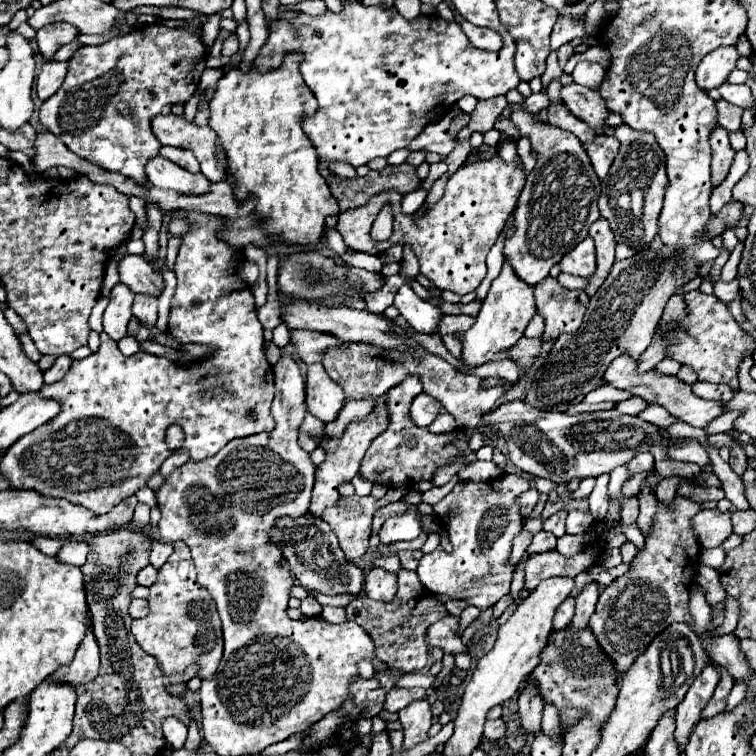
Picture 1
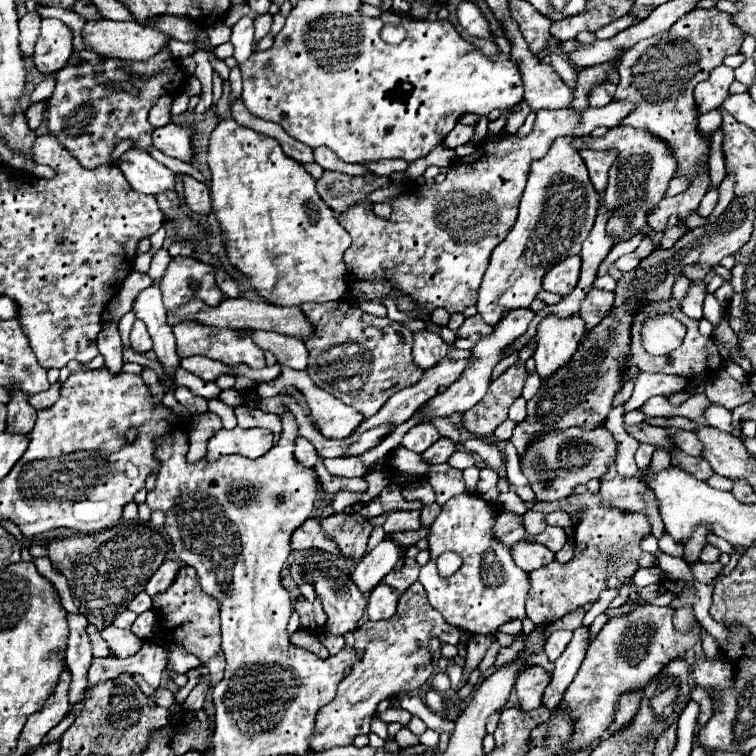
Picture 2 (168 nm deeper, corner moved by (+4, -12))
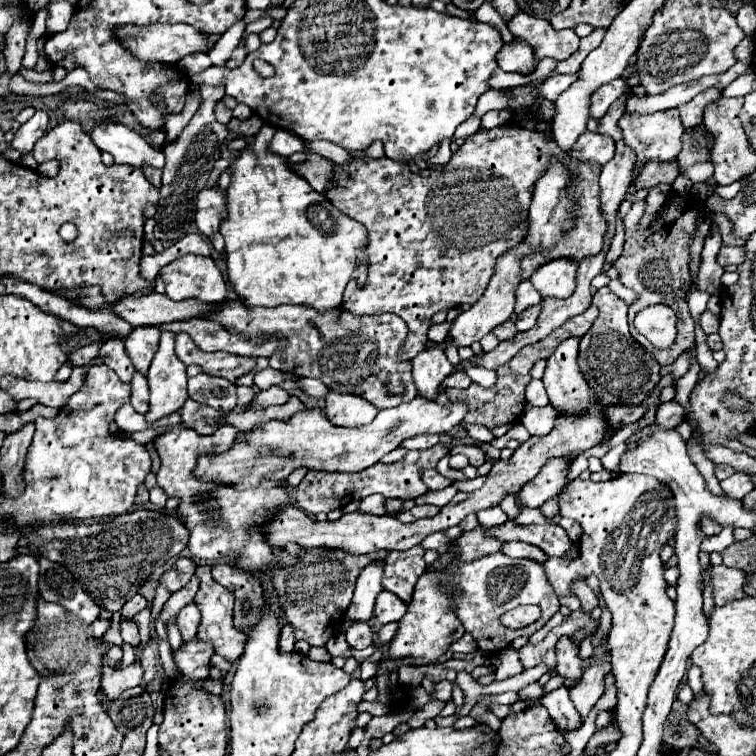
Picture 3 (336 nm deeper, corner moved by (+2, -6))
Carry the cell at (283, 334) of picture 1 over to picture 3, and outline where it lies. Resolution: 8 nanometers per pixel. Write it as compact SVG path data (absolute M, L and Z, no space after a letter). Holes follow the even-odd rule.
M330 392L326 396L324 412L334 426L356 428L362 424L370 424L376 418L378 408L370 406L370 402L366 402L364 398L358 398L356 394L334 394L334 392Z

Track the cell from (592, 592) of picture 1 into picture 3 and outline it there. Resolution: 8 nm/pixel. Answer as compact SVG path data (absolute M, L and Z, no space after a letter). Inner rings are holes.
M566 686L548 692L546 698L542 698L542 706L548 708L548 712L550 712L556 728L562 734L572 732L572 730L578 730L582 726L582 718L578 718L578 710L570 702L568 688Z

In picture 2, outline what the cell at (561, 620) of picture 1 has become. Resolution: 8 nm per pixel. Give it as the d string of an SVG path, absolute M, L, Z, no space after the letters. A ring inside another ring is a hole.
M556 630L556 632L552 632L548 636L548 640L546 640L546 646L544 646L546 656L554 662L564 652L566 644L570 642L570 638L572 638L572 632L570 630Z

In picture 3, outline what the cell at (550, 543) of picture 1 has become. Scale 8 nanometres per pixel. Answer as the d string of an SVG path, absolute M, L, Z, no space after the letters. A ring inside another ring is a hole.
M506 542L500 552L510 558L530 558L536 562L546 562L546 558L548 558L538 546L532 546L526 542Z

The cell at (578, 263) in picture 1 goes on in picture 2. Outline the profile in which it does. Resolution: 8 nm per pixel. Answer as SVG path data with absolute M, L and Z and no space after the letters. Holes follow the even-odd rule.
M570 256L568 260L556 264L556 268L552 268L544 276L542 288L566 296L568 292L572 292L578 278L580 278L580 256Z

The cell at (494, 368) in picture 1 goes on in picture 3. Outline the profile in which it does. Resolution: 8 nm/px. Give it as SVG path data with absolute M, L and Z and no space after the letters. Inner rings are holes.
M526 404L524 414L520 418L520 422L526 426L526 430L534 436L550 434L554 428L554 420L556 420L556 410L550 404L544 408L536 408L532 404Z

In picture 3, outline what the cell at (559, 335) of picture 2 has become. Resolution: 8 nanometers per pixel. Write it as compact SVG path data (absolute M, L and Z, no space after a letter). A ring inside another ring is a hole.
M578 338L564 340L548 358L544 386L556 414L582 416L592 406L592 396L578 368Z

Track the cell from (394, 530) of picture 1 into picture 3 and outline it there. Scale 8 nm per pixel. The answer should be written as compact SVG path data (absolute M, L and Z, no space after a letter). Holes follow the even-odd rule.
M382 562L368 564L362 570L362 574L356 582L354 600L352 600L350 608L346 610L346 626L344 628L348 628L354 622L368 622L372 618L376 596L382 592L382 584L380 584L382 570L384 570Z

